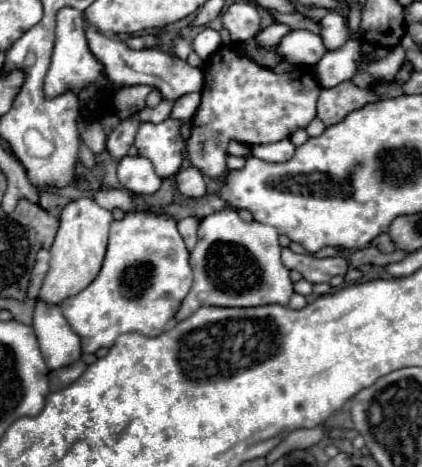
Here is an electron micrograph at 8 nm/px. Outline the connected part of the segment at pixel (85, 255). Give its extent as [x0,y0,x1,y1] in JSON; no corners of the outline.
[38,199,112,305]

